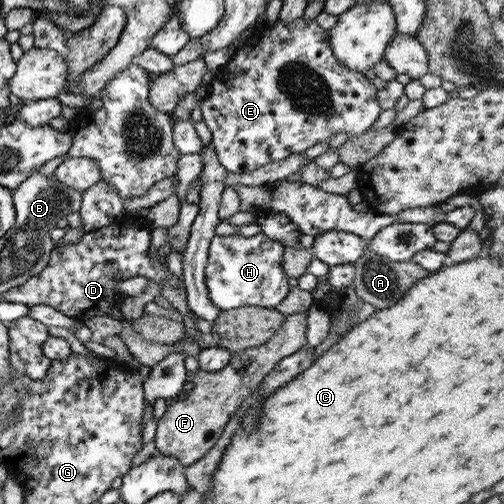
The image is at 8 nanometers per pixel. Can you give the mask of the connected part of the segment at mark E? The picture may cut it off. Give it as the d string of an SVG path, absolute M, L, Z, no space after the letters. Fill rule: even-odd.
M300 17L300 18L296 18L295 20L292 20L290 24L284 24L284 22L279 22L277 20L275 24L271 26L262 27L258 25L256 29L253 31L249 40L241 46L241 49L235 51L233 56L213 75L211 82L209 82L207 86L207 93L204 99L200 102L201 120L206 124L207 128L211 132L211 136L212 136L211 144L213 146L213 149L215 150L215 156L217 156L217 162L219 162L219 164L221 164L221 166L223 166L223 168L226 169L226 173L234 173L234 174L249 173L257 168L260 168L260 166L267 165L273 162L278 162L283 158L287 158L287 156L290 156L291 154L302 153L307 148L309 148L309 146L313 146L325 140L329 140L329 136L331 136L331 134L335 134L336 132L343 132L343 133L346 132L350 136L362 135L363 132L365 132L369 128L369 126L371 126L371 124L375 122L375 119L377 118L377 116L379 116L379 113L381 112L380 106L378 105L375 96L377 90L362 75L361 72L355 72L354 70L349 70L348 68L345 68L341 63L337 62L337 59L334 57L334 54L332 53L332 50L329 48L328 42L326 41L327 39L328 39L328 32L326 32L326 30L323 30L320 26L317 26L317 23L313 19L311 19L311 21L307 21L307 23L304 23L302 17Z

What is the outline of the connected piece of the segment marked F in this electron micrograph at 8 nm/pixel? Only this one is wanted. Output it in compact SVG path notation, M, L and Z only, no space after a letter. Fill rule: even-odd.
M308 310L287 314L267 342L230 353L227 364L218 371L205 372L198 368L192 372L185 392L176 400L167 402L164 413L156 422L155 451L176 458L183 468L197 462L217 442L226 422L262 378L277 362L304 346L307 315Z

